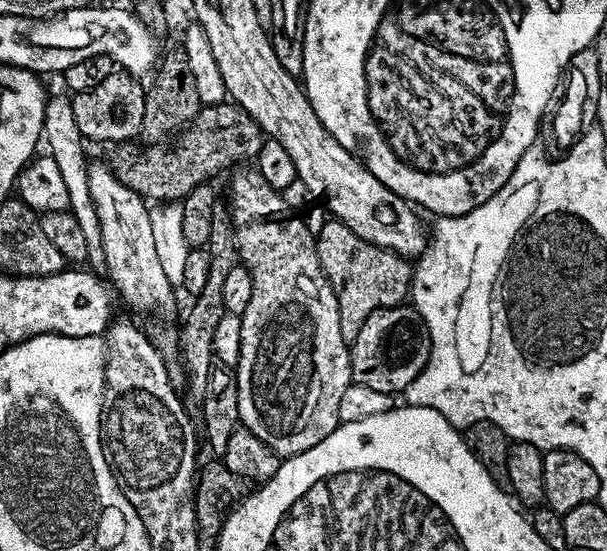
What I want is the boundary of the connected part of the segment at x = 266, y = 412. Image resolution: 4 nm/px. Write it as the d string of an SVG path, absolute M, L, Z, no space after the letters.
M242 165L233 172L230 179L230 226L234 228L234 247L238 251L241 266L250 273L250 300L245 309L242 310L242 328L240 329L240 357L236 374L239 389L239 417L241 426L256 433L258 443L264 447L271 447L280 457L299 455L324 441L328 433L338 428L338 410L340 409L340 396L344 389L348 389L352 382L350 374L350 348L344 341L344 333L340 333L340 309L336 305L336 293L328 281L328 277L322 271L320 257L316 253L315 232L308 229L308 225L302 216L295 215L293 209L284 201L280 191L272 189L268 181L264 181L262 174L253 166Z

